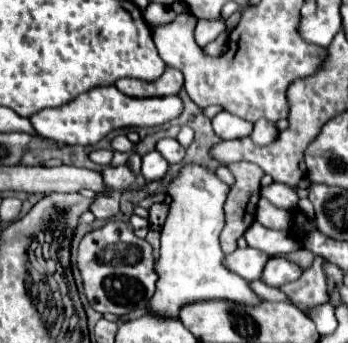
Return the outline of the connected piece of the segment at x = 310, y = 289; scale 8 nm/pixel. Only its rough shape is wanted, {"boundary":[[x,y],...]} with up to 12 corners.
{"boundary":[[324,258],[280,286],[298,308],[328,302]]}

